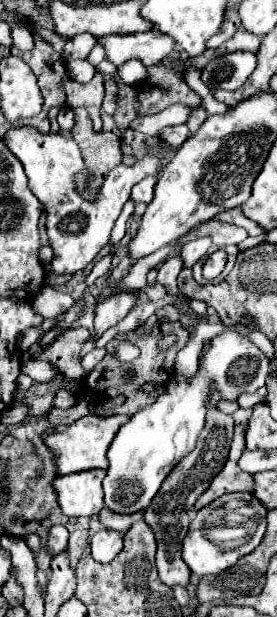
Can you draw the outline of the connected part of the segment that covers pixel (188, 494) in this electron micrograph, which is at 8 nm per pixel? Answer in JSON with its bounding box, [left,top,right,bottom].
[143,409,235,587]

